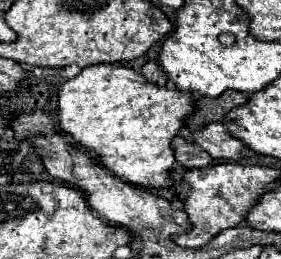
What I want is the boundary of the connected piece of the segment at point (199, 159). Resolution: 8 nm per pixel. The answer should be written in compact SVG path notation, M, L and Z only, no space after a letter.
M175 137L173 139L173 147L175 147L175 159L177 163L181 163L185 169L195 169L195 167L207 167L213 163L213 157L203 151L195 141L191 139L183 139L183 137Z

